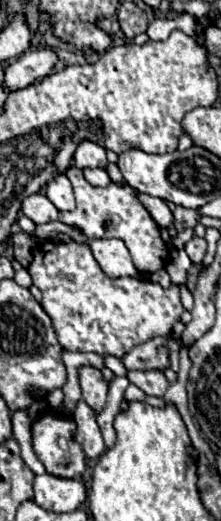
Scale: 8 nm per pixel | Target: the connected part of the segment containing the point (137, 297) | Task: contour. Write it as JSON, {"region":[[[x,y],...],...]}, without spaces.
{"region":[[[44,241],[38,247],[42,251],[42,263],[30,263],[28,273],[32,275],[34,285],[42,291],[40,305],[52,317],[56,335],[66,351],[94,351],[98,355],[114,355],[124,357],[132,347],[152,339],[152,337],[166,337],[172,333],[176,321],[184,311],[180,303],[178,285],[170,285],[168,289],[160,287],[158,283],[136,279],[136,277],[118,277],[110,279],[100,269],[98,261],[94,259],[92,251],[82,243],[58,243],[58,241]]]}

